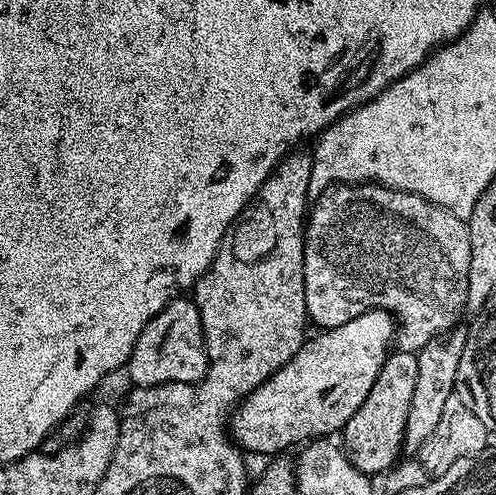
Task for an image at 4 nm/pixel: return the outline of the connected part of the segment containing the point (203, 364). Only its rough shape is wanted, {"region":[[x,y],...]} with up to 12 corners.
{"region":[[181,295],[148,320],[126,366],[133,386],[208,374],[202,319]]}

